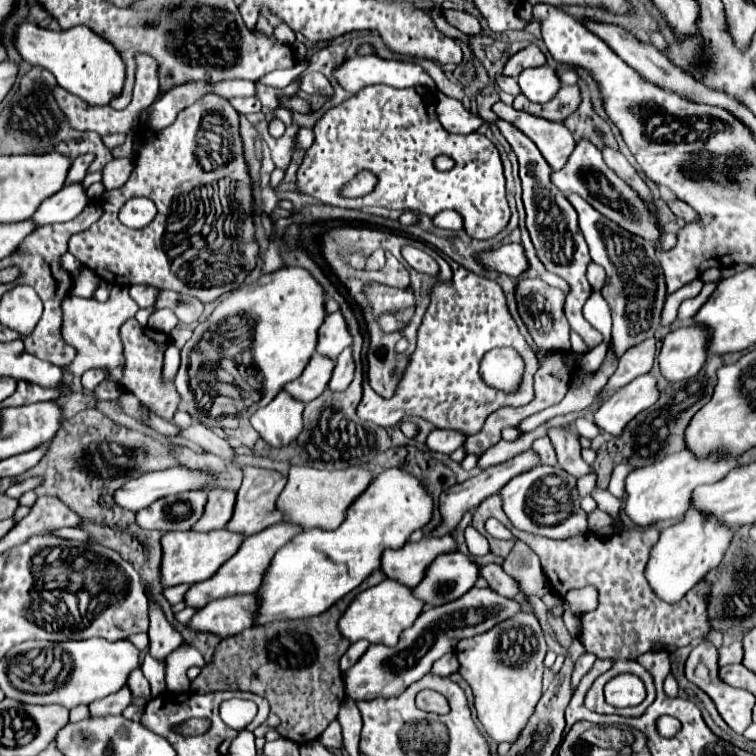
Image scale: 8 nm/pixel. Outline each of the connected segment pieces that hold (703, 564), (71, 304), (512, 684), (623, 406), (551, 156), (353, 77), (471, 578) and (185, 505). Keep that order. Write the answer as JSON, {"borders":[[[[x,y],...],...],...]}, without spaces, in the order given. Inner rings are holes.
{"borders":[[[[690,510],[686,518],[662,530],[660,540],[650,550],[650,560],[646,566],[646,578],[654,588],[656,596],[666,602],[680,600],[692,586],[696,586],[712,568],[716,568],[722,562],[732,538],[732,526],[726,526],[720,520],[698,510]]],[[[114,286],[110,292],[108,302],[100,304],[98,300],[90,302],[86,298],[78,298],[70,294],[62,304],[64,310],[64,324],[62,324],[62,338],[78,350],[76,358],[68,366],[68,370],[76,376],[82,376],[90,368],[104,370],[108,380],[122,382],[122,366],[124,366],[124,348],[120,340],[120,326],[138,312],[138,304],[130,298],[128,286]]],[[[518,612],[516,616],[496,624],[492,630],[458,642],[456,654],[460,660],[460,674],[472,686],[474,706],[476,706],[478,718],[484,724],[488,736],[496,742],[510,742],[510,744],[516,742],[520,732],[526,728],[526,722],[530,720],[534,706],[538,704],[542,696],[542,674],[544,674],[542,662],[546,656],[546,640],[544,640],[544,634],[540,630],[536,616],[528,612]]],[[[652,374],[638,376],[630,386],[618,390],[618,394],[610,396],[602,408],[594,414],[594,422],[600,430],[616,436],[624,430],[624,426],[642,410],[656,404],[660,398],[656,380]]],[[[496,102],[492,110],[496,112],[498,118],[522,130],[538,146],[540,154],[544,156],[544,160],[554,172],[566,166],[576,142],[564,124],[546,122],[544,118],[534,118],[532,114],[518,112],[512,106],[506,106],[504,102]]],[[[354,56],[346,58],[334,68],[334,80],[350,94],[360,88],[380,82],[392,88],[408,86],[434,86],[432,78],[422,70],[420,64],[408,60],[388,60],[378,56]]],[[[458,552],[458,554],[442,554],[430,570],[426,570],[426,578],[414,588],[414,594],[422,598],[426,604],[446,604],[460,596],[464,596],[480,578],[480,568],[476,562]]],[[[174,494],[160,498],[136,514],[136,522],[146,530],[190,530],[204,514],[208,494]]]]}

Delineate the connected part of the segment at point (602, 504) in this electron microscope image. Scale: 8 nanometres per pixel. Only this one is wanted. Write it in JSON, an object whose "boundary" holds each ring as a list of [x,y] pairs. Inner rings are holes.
{"boundary":[[[594,488],[592,490],[592,496],[594,496],[594,500],[596,500],[596,504],[598,504],[598,508],[602,508],[602,510],[606,510],[606,512],[610,512],[610,514],[618,514],[620,512],[620,502],[618,502],[618,498],[614,498],[608,490],[604,490],[604,488]]]}

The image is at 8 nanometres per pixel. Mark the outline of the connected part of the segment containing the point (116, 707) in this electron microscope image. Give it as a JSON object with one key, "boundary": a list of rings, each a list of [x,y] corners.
{"boundary":[[[128,686],[118,690],[118,694],[110,694],[110,698],[102,698],[98,702],[92,702],[90,714],[92,716],[102,716],[102,714],[122,714],[122,710],[132,702],[132,692]]]}

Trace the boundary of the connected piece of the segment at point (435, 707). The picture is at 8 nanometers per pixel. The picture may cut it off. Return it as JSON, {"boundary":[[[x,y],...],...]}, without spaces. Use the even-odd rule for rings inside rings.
{"boundary":[[[422,690],[422,694],[418,694],[418,708],[436,714],[446,714],[450,710],[446,698],[440,694],[434,694],[430,690]]]}

